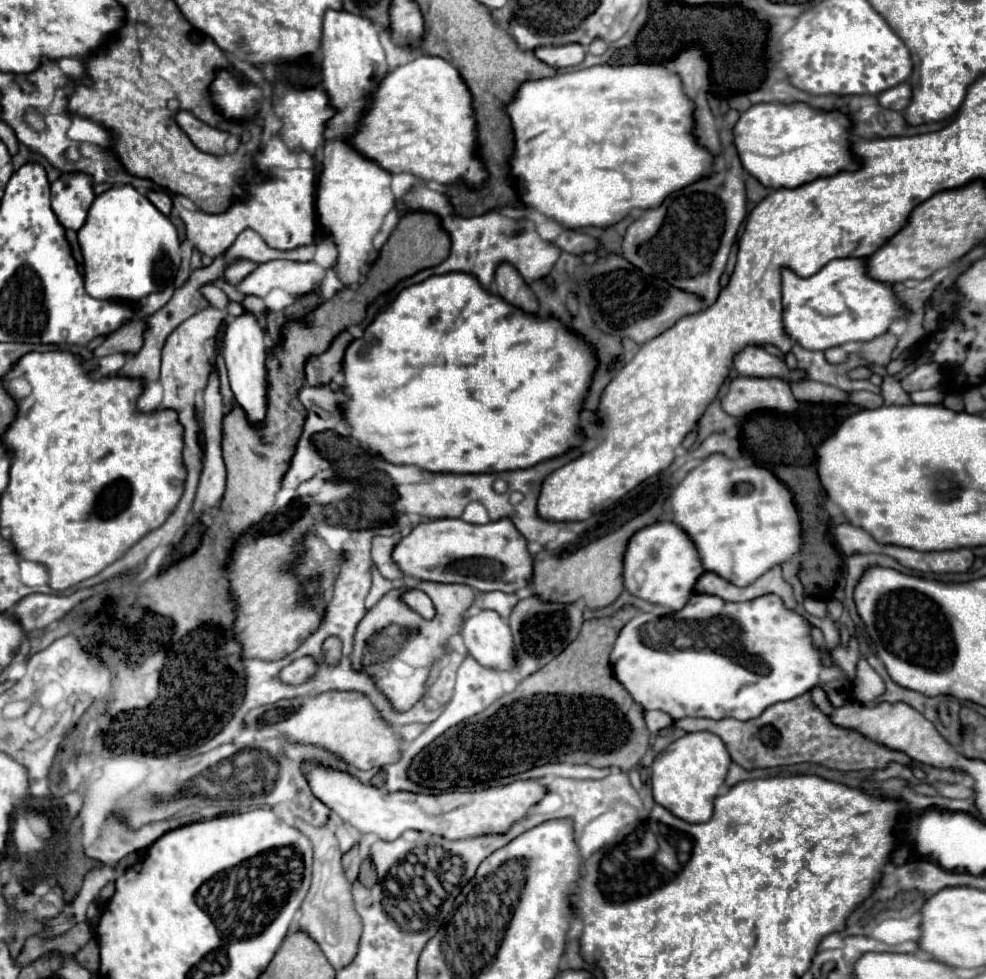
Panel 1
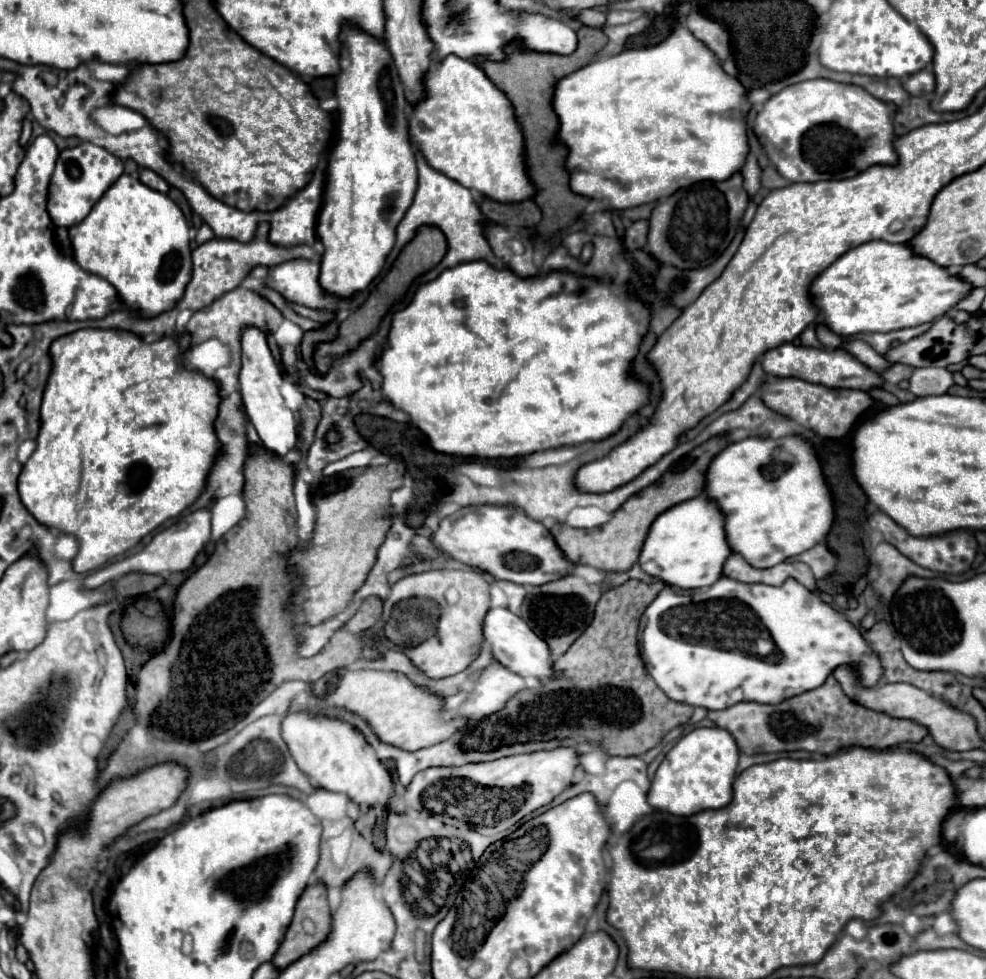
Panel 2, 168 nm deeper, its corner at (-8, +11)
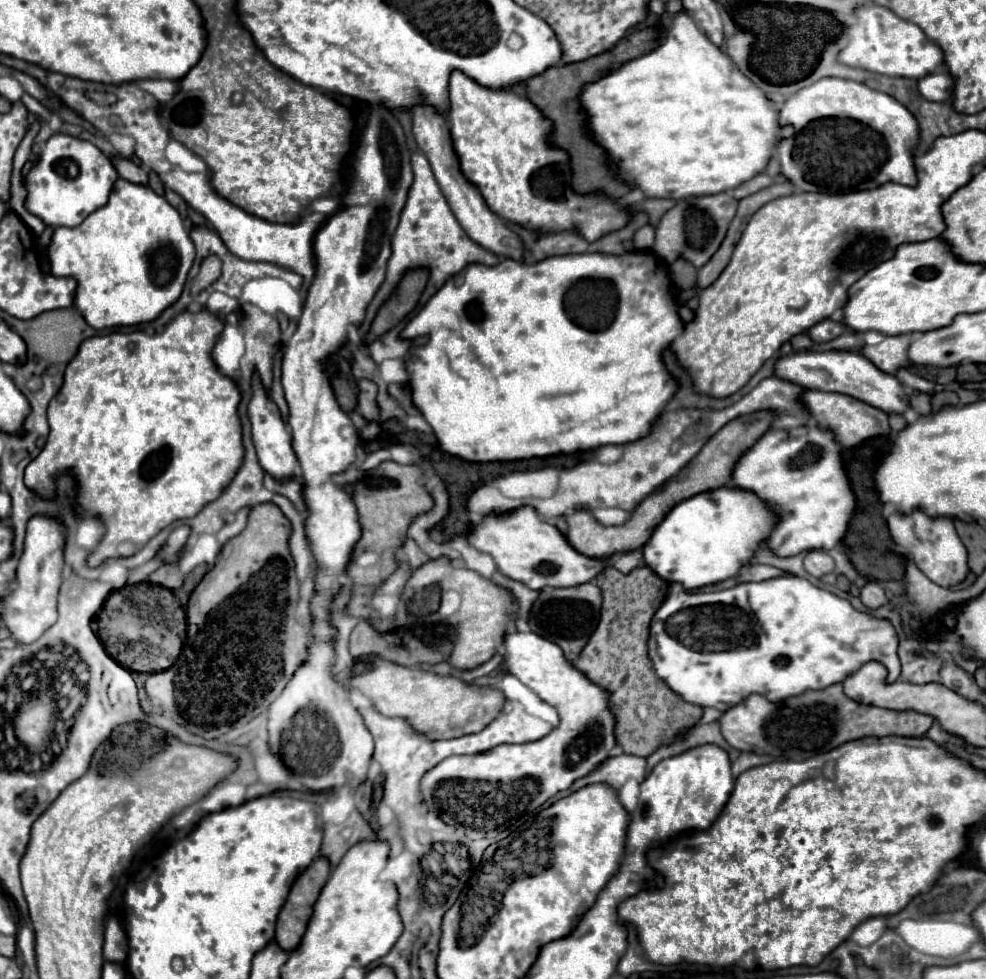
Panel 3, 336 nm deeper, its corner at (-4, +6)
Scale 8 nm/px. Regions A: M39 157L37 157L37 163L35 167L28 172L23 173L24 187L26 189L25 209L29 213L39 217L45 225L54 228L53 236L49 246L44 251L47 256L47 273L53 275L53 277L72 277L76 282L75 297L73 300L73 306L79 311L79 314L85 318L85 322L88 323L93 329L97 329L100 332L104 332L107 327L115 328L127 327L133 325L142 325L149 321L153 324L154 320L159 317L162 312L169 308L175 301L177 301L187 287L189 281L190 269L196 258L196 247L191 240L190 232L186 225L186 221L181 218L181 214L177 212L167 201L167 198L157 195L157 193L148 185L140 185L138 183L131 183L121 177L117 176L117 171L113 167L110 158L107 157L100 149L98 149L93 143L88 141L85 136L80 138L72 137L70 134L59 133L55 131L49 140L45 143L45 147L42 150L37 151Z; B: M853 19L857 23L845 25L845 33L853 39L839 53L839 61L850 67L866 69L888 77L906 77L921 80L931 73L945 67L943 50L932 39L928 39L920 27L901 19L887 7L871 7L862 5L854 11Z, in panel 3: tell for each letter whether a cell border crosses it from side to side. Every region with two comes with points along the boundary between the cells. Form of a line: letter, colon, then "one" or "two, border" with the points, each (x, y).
A: two, border (118, 177), (112, 184), (106, 202), (99, 208), (75, 226), (54, 228)
B: one

